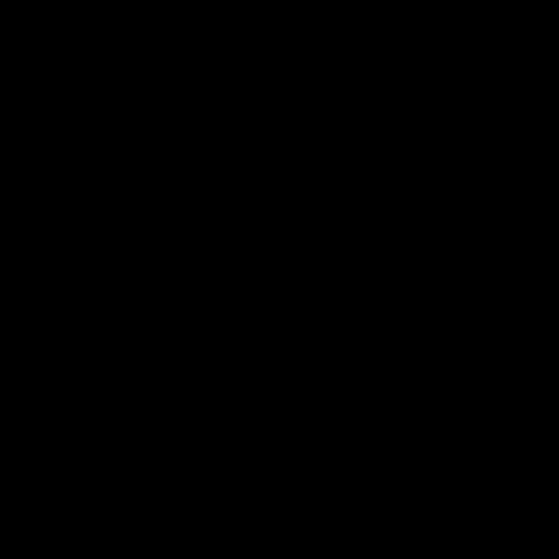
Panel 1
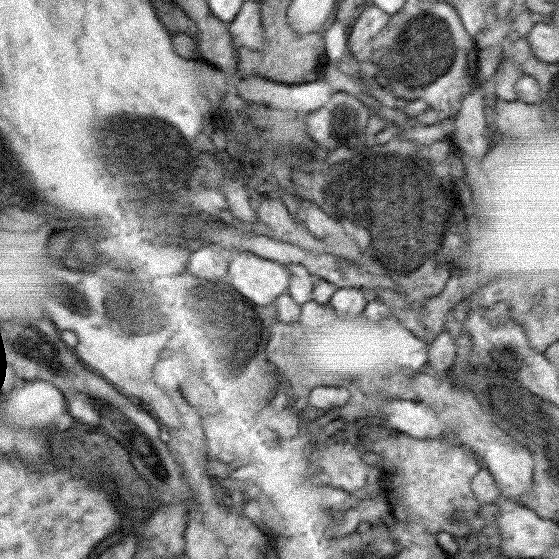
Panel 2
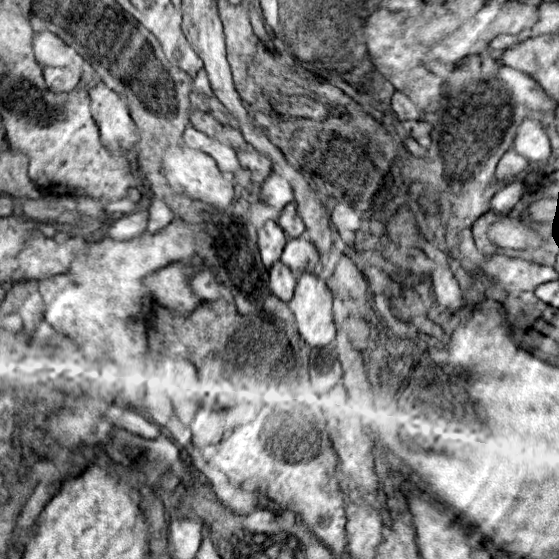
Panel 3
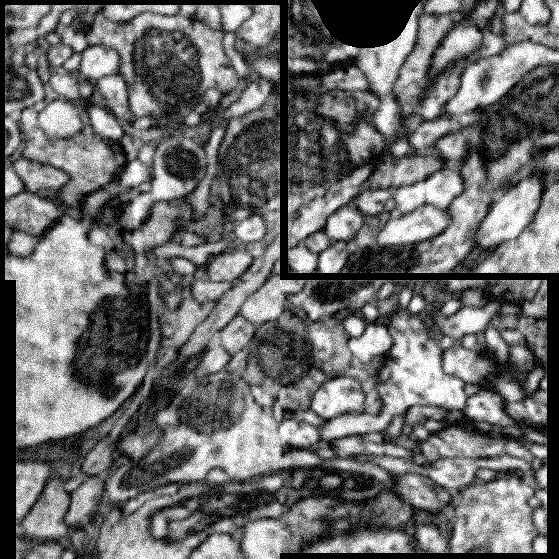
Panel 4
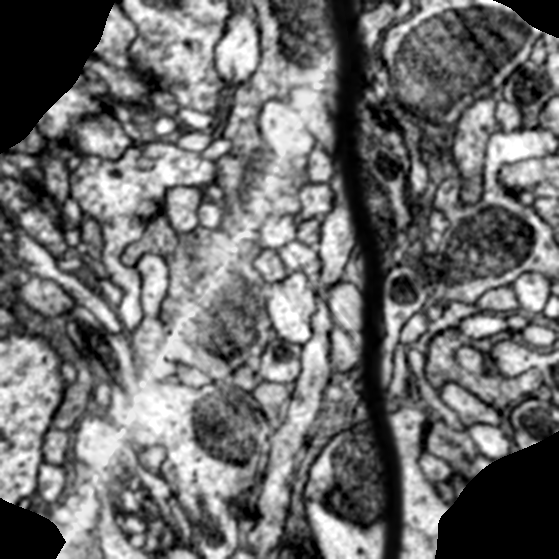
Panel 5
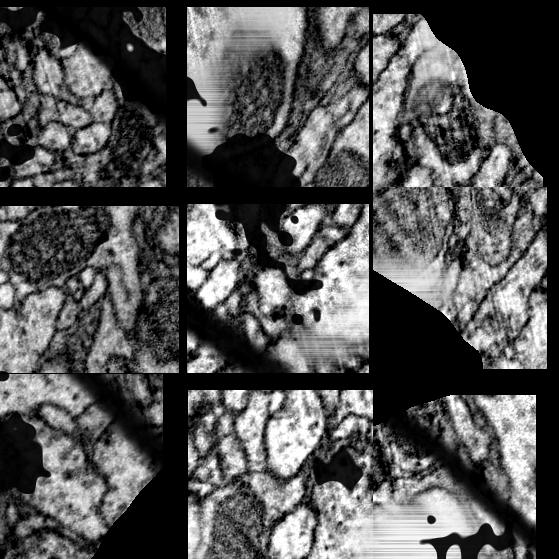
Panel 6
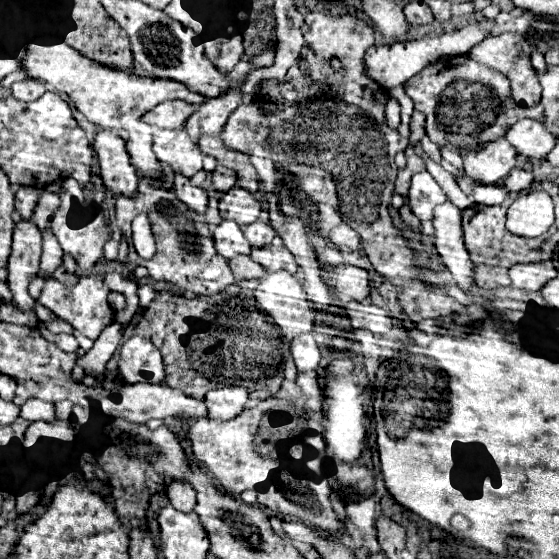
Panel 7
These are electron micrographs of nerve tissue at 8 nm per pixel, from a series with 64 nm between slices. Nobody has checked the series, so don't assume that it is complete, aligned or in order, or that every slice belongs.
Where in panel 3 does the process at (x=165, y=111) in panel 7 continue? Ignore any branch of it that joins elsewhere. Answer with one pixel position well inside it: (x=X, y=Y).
(x=198, y=101)

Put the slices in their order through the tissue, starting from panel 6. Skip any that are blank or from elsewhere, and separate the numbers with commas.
6, 3, 5, 4, 2, 7

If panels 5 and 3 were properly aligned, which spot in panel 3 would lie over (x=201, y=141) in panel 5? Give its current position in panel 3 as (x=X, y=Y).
(x=137, y=221)

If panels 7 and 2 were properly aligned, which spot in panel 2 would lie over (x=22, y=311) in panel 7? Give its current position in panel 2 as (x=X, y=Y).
(x=292, y=552)

